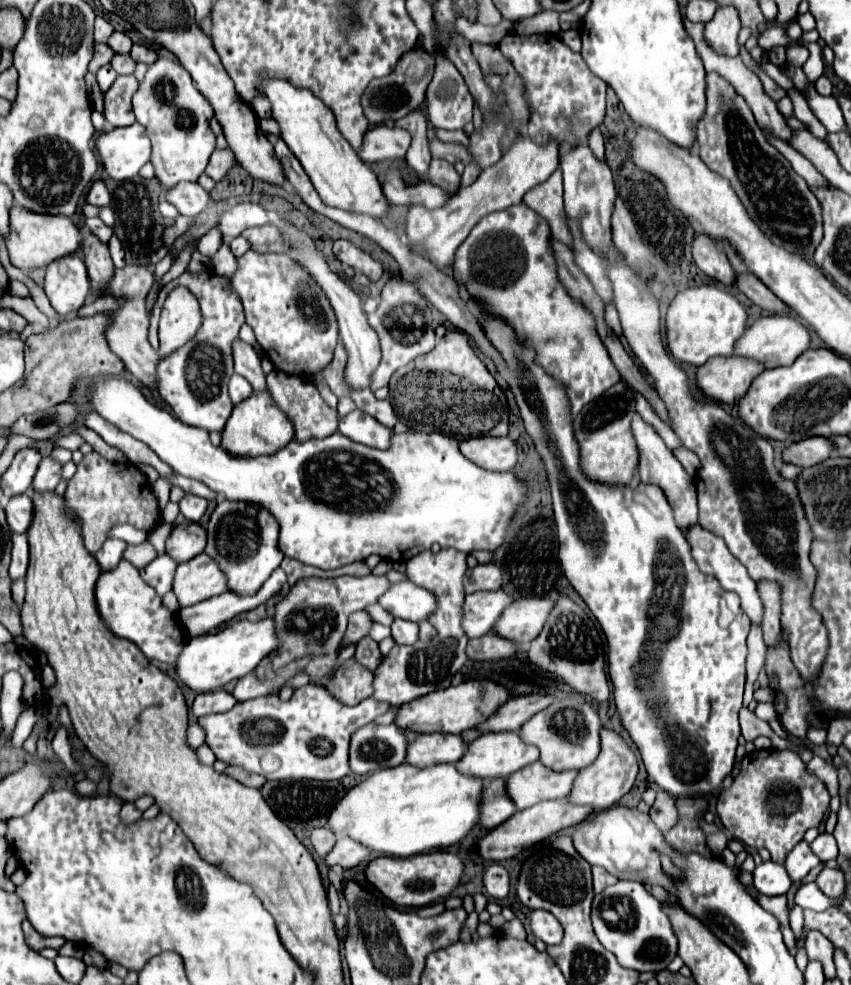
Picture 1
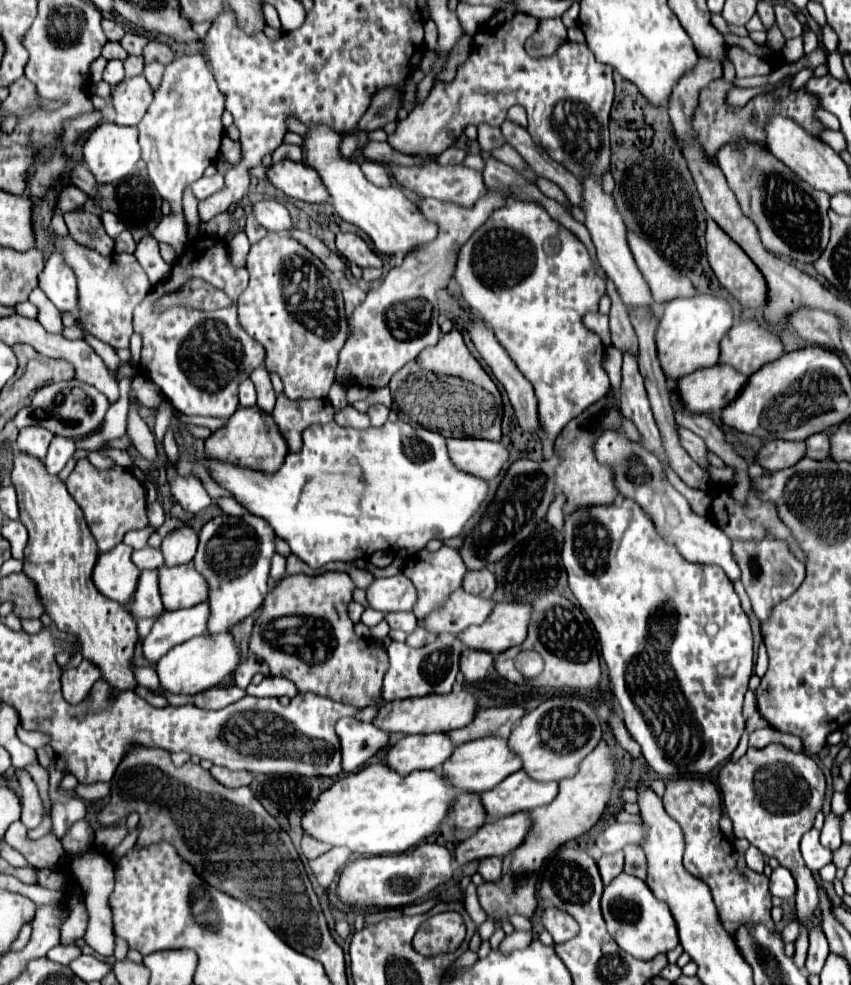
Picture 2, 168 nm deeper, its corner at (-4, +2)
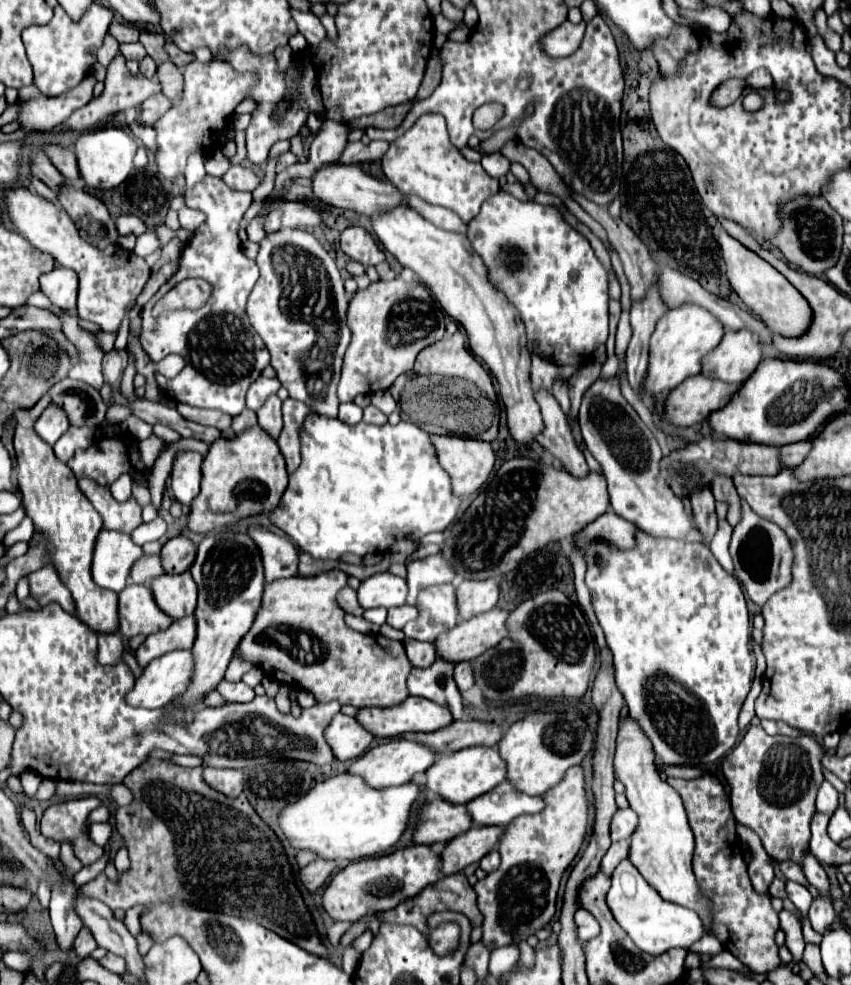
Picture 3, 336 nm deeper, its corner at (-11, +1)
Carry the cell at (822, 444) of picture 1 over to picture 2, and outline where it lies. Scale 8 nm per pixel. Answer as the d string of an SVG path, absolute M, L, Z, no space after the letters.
M772 440L762 446L756 456L756 464L762 468L776 472L794 466L794 462L806 456L806 442L788 442L788 440Z

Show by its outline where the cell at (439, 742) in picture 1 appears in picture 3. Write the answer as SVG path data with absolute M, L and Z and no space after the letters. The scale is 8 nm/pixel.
M391 739L387 743L371 747L365 755L355 759L349 765L347 773L363 777L363 781L375 789L393 787L393 785L403 785L403 783L411 781L413 775L417 775L417 773L425 773L435 763L435 757L437 755L421 743L413 743L413 741L405 741L405 739Z

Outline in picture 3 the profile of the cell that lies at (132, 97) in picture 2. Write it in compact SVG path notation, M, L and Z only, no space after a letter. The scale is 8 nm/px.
M157 95L153 99L147 99L141 105L143 113L141 113L141 121L143 123L155 123L155 119L159 119L159 115L163 115L167 109L171 109L171 101L165 95Z

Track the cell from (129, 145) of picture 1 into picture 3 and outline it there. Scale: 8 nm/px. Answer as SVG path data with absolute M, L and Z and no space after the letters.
M101 129L85 131L75 141L75 155L79 163L79 175L87 187L93 189L113 189L127 179L133 169L133 157L137 153L135 139L121 129Z

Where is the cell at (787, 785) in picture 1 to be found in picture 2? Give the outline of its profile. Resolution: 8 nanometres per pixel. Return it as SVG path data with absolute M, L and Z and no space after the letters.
M768 744L762 750L748 748L748 752L738 762L726 762L718 774L718 786L724 800L724 810L730 816L734 824L734 836L748 840L752 846L756 846L764 856L776 858L780 866L788 868L798 884L796 892L796 912L798 920L804 924L804 928L810 932L816 926L820 926L820 918L814 916L818 910L818 884L812 876L812 872L804 866L804 860L800 856L800 838L814 826L816 814L822 810L824 794L826 794L826 776L820 770L820 766L804 752L792 752L784 744Z

